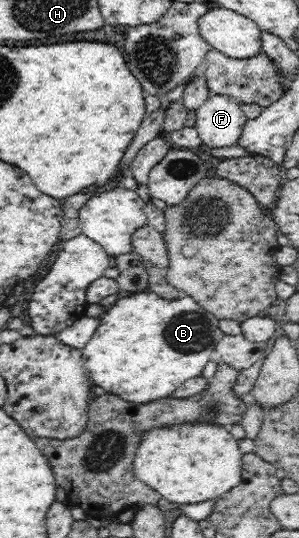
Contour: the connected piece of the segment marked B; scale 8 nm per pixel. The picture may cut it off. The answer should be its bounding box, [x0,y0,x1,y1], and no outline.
[82,291,225,404]

